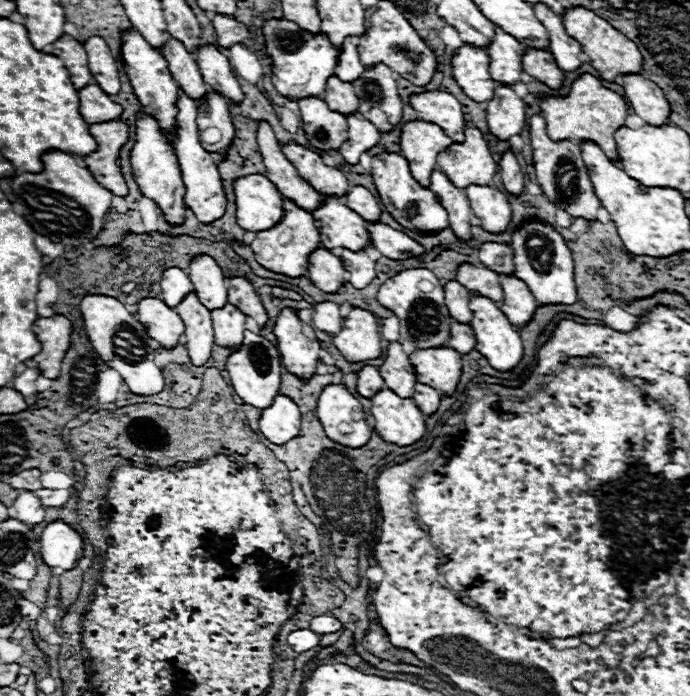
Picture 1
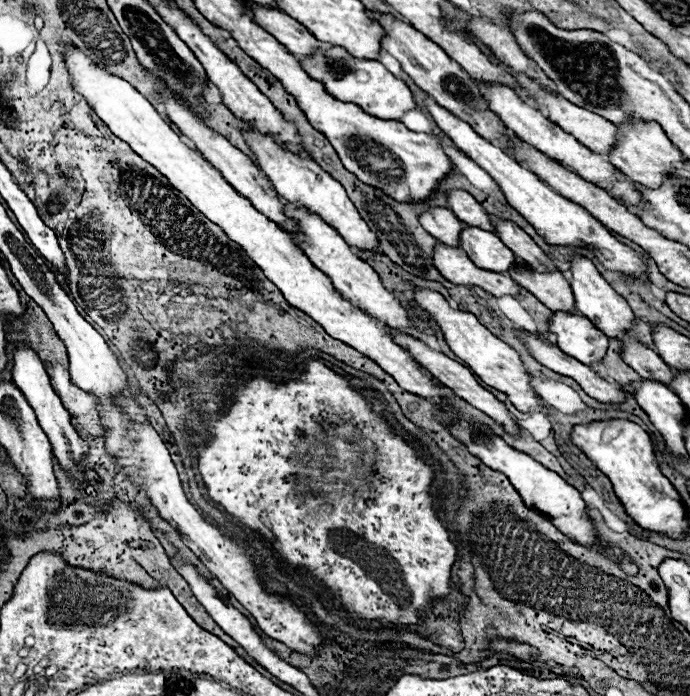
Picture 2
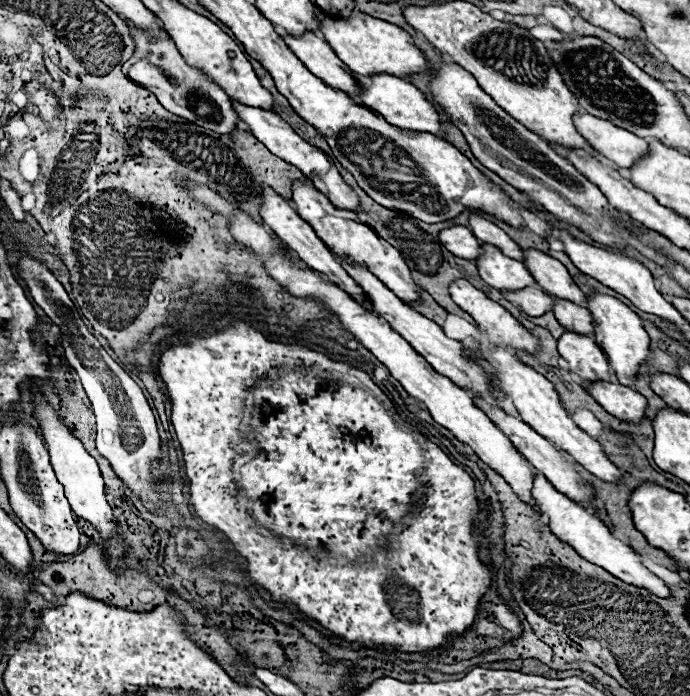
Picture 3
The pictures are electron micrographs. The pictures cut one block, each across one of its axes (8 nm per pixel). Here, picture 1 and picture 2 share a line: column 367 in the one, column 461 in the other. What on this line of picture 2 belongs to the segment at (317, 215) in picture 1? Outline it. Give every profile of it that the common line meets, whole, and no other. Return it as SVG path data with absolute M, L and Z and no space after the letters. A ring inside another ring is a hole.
M464 226L460 232L460 248L470 256L470 260L492 272L508 272L508 268L516 262L516 256L500 242L500 238L492 232Z

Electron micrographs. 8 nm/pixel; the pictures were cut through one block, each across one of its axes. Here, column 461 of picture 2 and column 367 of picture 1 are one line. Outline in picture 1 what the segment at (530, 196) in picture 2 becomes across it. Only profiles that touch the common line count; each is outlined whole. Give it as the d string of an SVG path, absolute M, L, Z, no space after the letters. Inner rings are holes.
M348 114L348 140L340 146L340 154L348 164L356 164L364 150L370 150L380 140L378 128L360 114Z

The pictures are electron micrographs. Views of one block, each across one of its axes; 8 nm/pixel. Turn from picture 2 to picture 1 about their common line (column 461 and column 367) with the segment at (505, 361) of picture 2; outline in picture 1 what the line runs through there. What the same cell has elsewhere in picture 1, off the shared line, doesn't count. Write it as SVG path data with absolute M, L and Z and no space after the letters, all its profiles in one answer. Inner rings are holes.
M350 308L342 330L334 336L334 346L348 362L380 356L382 346L376 316L364 308Z

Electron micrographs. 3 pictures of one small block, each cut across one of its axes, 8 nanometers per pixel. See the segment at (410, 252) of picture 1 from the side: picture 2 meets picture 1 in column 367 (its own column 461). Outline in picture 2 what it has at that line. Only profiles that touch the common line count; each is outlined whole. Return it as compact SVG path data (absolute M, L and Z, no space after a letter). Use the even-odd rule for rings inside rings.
M430 206L428 212L422 212L420 224L436 240L444 240L444 244L452 244L452 246L458 246L456 240L458 240L460 228L464 228L462 222L452 214L452 210L442 206Z

